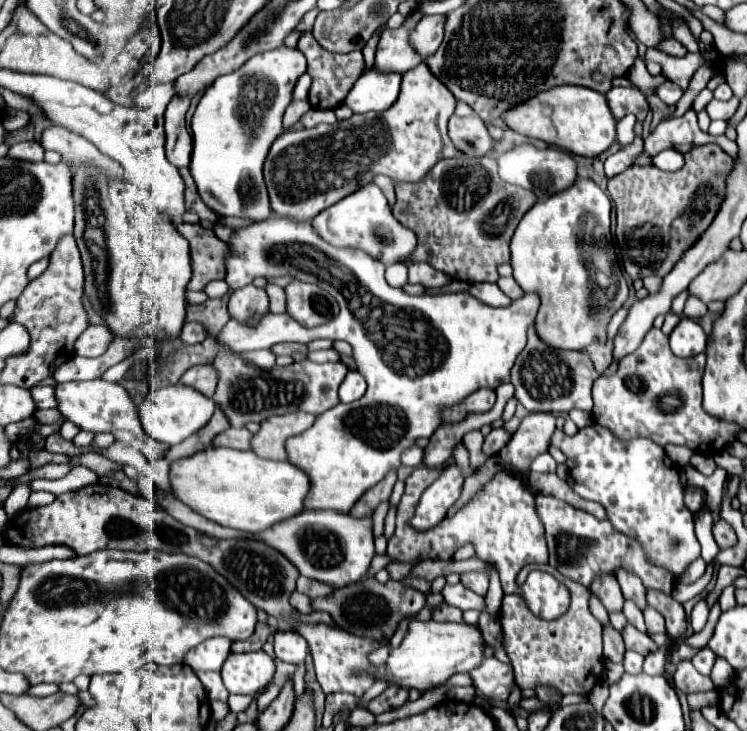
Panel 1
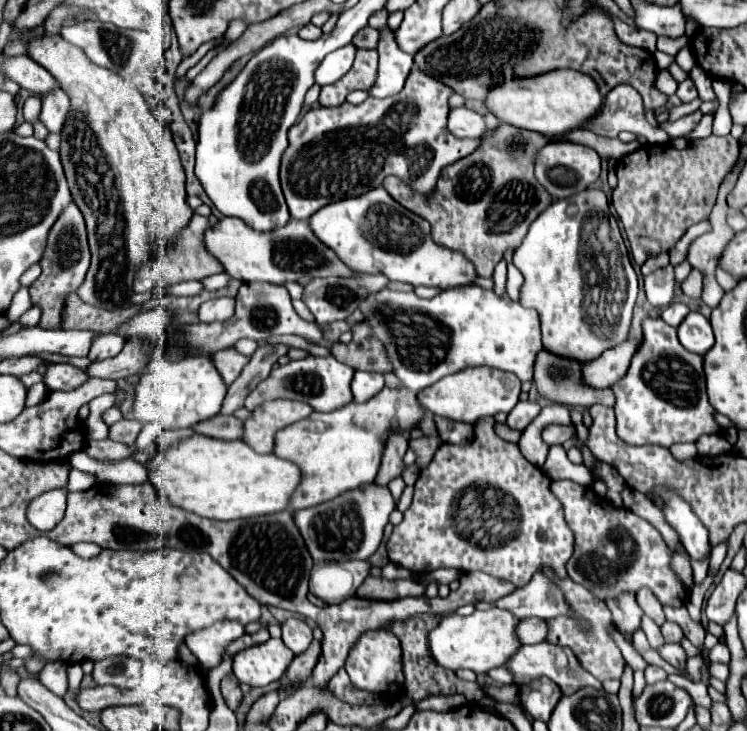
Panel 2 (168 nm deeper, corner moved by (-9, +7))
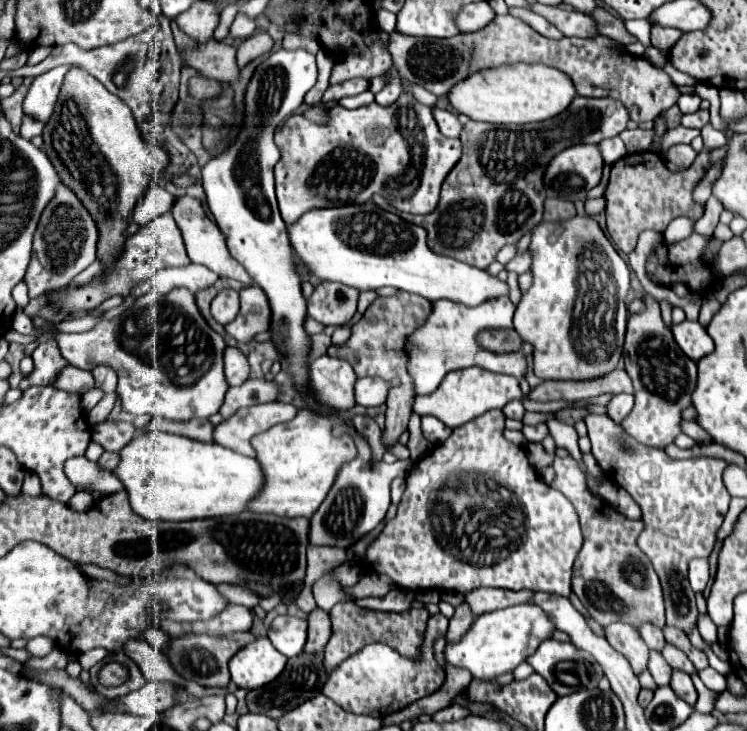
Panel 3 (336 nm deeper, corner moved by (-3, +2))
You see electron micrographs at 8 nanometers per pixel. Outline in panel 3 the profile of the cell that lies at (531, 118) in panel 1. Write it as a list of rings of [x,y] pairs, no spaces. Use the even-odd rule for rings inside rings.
[[[514,63],[508,67],[492,67],[488,71],[476,71],[468,75],[464,83],[458,83],[450,93],[448,101],[458,111],[468,115],[472,121],[488,121],[488,123],[534,123],[550,119],[562,113],[570,101],[576,97],[576,89],[570,83],[568,75],[548,65],[528,65]]]

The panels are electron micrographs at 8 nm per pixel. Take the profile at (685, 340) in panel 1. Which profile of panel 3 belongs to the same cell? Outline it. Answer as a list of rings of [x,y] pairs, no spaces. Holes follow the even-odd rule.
[[[682,321],[680,325],[672,327],[674,339],[680,345],[680,349],[692,359],[698,361],[704,355],[714,351],[714,341],[706,333],[706,329],[698,321]]]

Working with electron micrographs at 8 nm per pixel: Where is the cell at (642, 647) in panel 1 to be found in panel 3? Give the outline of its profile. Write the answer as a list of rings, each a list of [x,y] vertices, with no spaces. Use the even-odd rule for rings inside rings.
[[[674,671],[672,673],[672,683],[670,687],[676,691],[676,695],[680,695],[680,699],[684,699],[690,707],[696,705],[696,699],[698,699],[698,693],[694,689],[694,683],[688,675],[684,675],[682,671]]]

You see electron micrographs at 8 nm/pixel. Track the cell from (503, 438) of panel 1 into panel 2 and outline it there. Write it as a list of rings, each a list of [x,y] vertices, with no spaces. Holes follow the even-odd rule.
[[[518,402],[514,406],[514,410],[508,414],[508,420],[506,424],[512,428],[512,430],[524,430],[540,412],[540,406],[536,402]]]

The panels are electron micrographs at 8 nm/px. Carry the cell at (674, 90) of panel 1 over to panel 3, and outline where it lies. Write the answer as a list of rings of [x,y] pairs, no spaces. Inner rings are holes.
[[[682,95],[678,99],[678,107],[680,107],[682,113],[694,113],[694,111],[700,109],[700,101],[702,99],[698,95]]]

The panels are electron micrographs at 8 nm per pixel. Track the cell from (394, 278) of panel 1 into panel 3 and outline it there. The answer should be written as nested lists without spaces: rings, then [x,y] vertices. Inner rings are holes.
[[[322,281],[308,299],[308,315],[324,325],[340,327],[354,317],[356,301],[358,289],[334,281]]]

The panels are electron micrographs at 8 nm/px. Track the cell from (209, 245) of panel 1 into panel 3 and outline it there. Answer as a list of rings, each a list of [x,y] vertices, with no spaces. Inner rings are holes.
[[[164,213],[160,217],[156,217],[154,221],[146,223],[144,227],[140,227],[132,237],[126,239],[126,245],[124,245],[124,255],[116,261],[112,273],[100,273],[98,277],[94,277],[92,283],[88,283],[86,287],[66,287],[66,289],[58,289],[58,291],[52,291],[48,297],[50,297],[50,303],[60,311],[60,309],[66,309],[70,313],[76,313],[76,311],[88,311],[88,309],[94,309],[98,305],[102,305],[108,297],[114,297],[114,295],[122,295],[126,297],[128,291],[142,279],[146,277],[152,277],[158,269],[164,269],[164,267],[184,267],[188,265],[190,259],[186,255],[186,249],[184,249],[184,241],[182,241],[182,235],[180,235],[180,229],[178,225],[174,223],[174,217],[170,213]]]

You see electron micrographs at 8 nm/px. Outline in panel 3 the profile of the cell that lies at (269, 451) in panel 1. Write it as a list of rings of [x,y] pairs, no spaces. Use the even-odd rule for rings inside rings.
[[[280,401],[244,407],[236,411],[230,419],[224,419],[214,427],[214,441],[236,453],[254,457],[250,439],[278,423],[286,423],[294,419],[296,413],[298,409],[294,405],[280,403]]]

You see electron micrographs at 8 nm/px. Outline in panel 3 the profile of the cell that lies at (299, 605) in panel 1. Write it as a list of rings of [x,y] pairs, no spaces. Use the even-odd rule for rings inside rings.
[[[314,609],[308,615],[308,641],[306,641],[306,651],[308,653],[320,653],[324,651],[328,639],[332,634],[332,626],[329,613],[322,609]]]

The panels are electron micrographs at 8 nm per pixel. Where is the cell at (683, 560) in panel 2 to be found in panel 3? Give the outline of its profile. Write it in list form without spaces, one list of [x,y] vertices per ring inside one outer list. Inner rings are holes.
[[[586,419],[588,437],[592,441],[592,455],[600,469],[610,473],[610,481],[624,487],[642,509],[644,531],[638,537],[638,547],[648,555],[654,571],[660,577],[664,603],[666,603],[666,625],[680,627],[684,633],[698,623],[696,595],[688,583],[688,563],[696,557],[708,557],[714,549],[716,531],[720,529],[728,511],[730,493],[722,481],[726,461],[722,459],[670,459],[660,447],[644,447],[636,443],[618,423]]]

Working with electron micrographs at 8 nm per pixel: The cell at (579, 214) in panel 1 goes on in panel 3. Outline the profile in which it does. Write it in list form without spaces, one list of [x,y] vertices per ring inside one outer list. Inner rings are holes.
[[[590,217],[540,223],[532,231],[534,283],[514,313],[514,329],[532,345],[534,375],[542,381],[598,379],[614,371],[624,345],[630,269]]]

